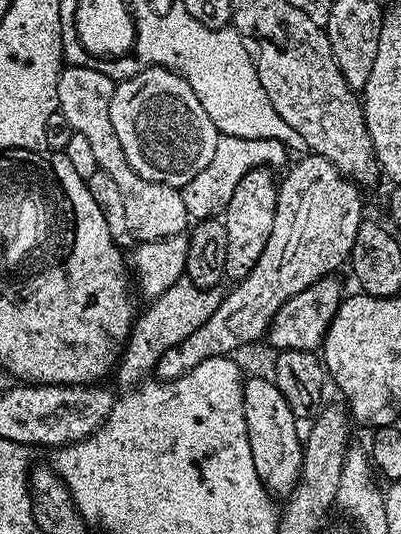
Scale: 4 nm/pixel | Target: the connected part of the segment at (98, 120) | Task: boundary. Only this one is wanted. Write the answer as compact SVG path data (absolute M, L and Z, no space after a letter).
M65 67L58 82L58 110L66 122L70 122L73 132L89 140L97 169L110 174L118 185L123 209L126 210L127 235L136 242L181 235L189 227L190 217L186 202L182 202L180 197L180 189L142 178L142 174L135 172L130 162L126 162L126 154L122 154L122 146L114 134L114 122L110 122L110 102L114 98L116 85L117 81L98 70Z

